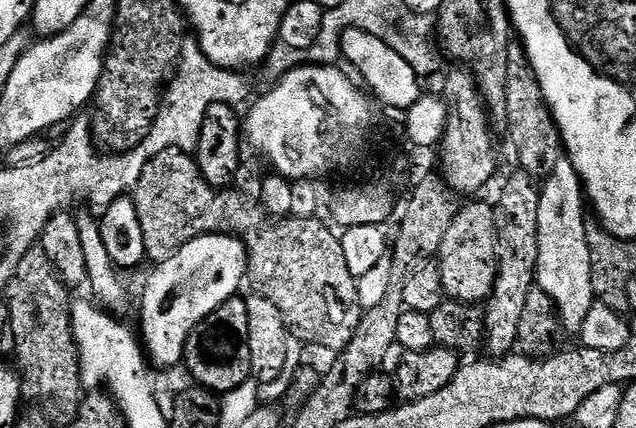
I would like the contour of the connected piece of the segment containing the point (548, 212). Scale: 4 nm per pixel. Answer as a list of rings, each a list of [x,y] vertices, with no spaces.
[[[566,159],[554,164],[553,171],[542,178],[537,203],[537,267],[535,268],[535,284],[555,304],[559,313],[559,321],[568,334],[582,334],[585,318],[589,311],[597,304],[593,291],[593,271],[589,263],[589,239],[587,238],[588,214],[583,214],[585,209],[585,194],[582,184],[575,175],[575,169]]]

